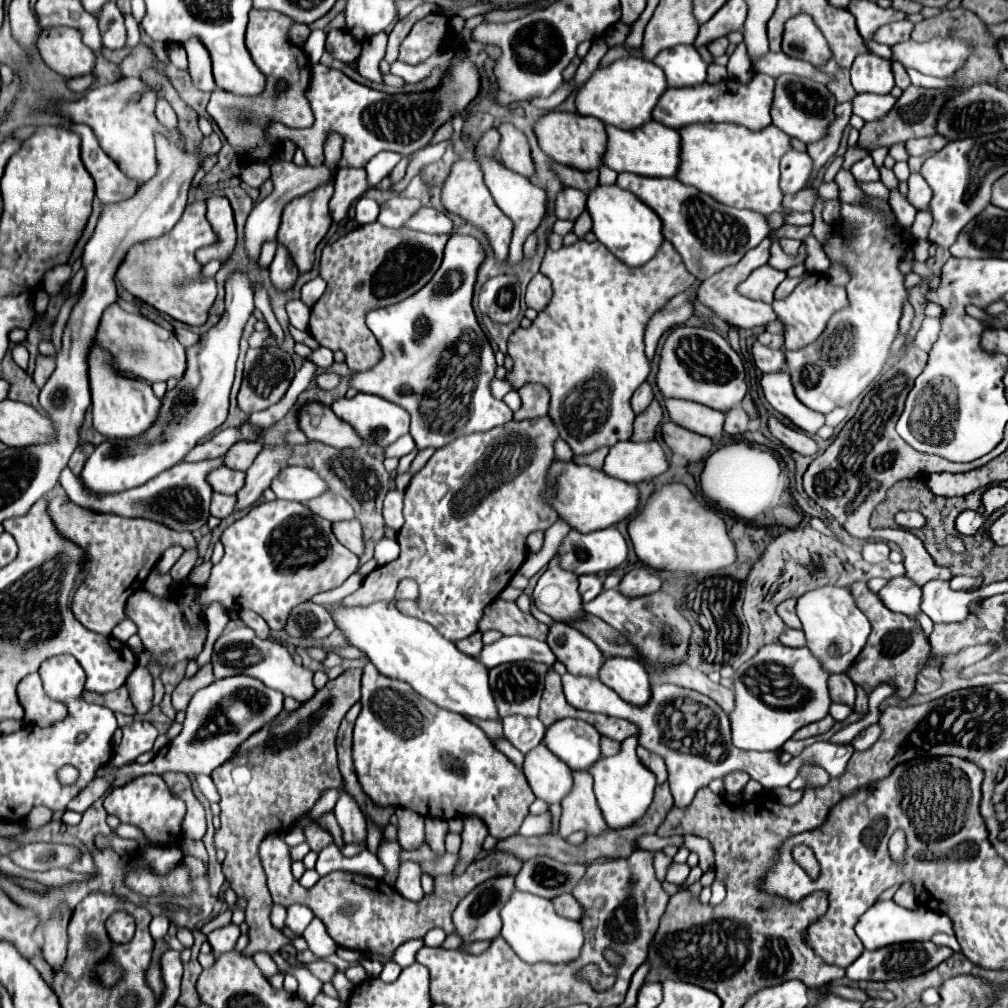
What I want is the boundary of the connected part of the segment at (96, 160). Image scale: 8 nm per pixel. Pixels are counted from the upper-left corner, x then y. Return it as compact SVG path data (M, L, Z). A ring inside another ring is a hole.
M73 124L73 132L81 136L81 158L85 168L95 180L95 194L101 202L123 202L133 196L137 184L125 178L125 174L117 168L113 161L100 147L99 142L89 126Z

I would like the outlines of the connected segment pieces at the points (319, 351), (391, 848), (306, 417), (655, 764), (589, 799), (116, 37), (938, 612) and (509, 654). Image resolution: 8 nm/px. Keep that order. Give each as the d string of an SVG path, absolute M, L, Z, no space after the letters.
M319 346L307 356L307 360L313 362L317 368L329 368L333 364L333 352L325 346Z
M387 838L381 840L379 850L377 850L377 858L381 860L381 864L387 870L387 876L383 880L389 880L391 884L395 884L395 880L397 880L397 870L401 864L399 854L401 854L401 846L397 840L387 840Z
M319 402L307 404L299 414L299 426L309 440L323 442L333 448L357 450L363 446L361 436L345 420L337 418L335 412Z
M639 746L639 748L637 748L637 756L641 758L641 762L643 762L645 766L651 768L651 772L655 772L659 784L663 784L663 782L667 780L667 766L665 766L665 760L663 760L659 754L653 754L653 752L649 752L647 748Z
M573 772L573 778L573 792L569 792L569 796L561 802L563 814L559 834L565 838L577 830L583 830L589 836L601 836L609 830L609 826L593 794L593 776L589 772Z
M115 2L105 4L99 12L99 28L105 40L105 48L119 50L127 46L127 28L123 24L123 14L119 12Z
M931 580L923 586L923 604L921 610L935 622L935 624L951 624L951 622L965 622L967 604L975 598L983 598L979 592L957 592L949 588L945 580Z
M503 636L501 640L483 646L479 654L479 662L485 664L487 668L495 668L499 664L517 660L541 660L553 666L555 654L551 652L547 642L539 642L527 636Z

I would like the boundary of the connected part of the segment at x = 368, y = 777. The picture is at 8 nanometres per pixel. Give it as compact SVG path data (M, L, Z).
M367 662L363 670L361 704L363 708L353 732L353 760L361 786L377 804L413 808L425 818L437 816L443 820L475 814L485 820L489 834L497 840L517 834L523 818L529 814L535 794L523 772L519 772L515 764L495 748L477 724L457 712L431 704L409 684L383 676L371 662Z

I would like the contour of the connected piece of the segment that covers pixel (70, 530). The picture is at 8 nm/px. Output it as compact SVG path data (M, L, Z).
M57 496L49 502L49 516L59 536L77 544L85 558L83 582L73 596L73 614L85 628L103 636L109 636L111 630L125 618L125 600L143 586L145 578L169 546L197 546L191 532L177 532L147 518L125 518L117 514L89 512L87 508L81 508L63 496Z

